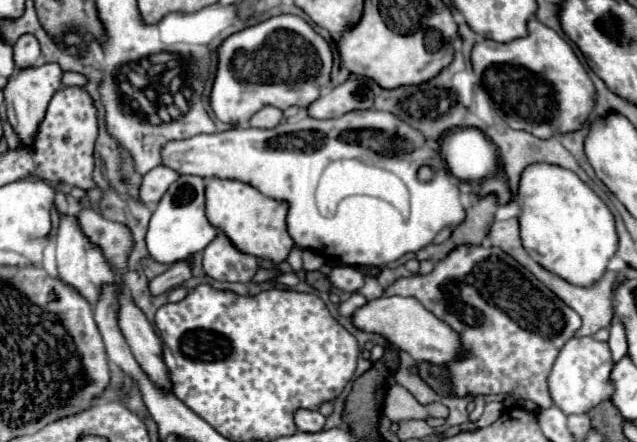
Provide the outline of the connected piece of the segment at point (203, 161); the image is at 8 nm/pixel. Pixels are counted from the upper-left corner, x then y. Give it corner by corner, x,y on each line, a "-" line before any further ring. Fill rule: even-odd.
366,109
366,111
352,111
346,113
344,117
338,119
312,119
306,117
302,121
290,123
284,121
280,125
276,125
274,129
230,129
230,131
222,131
222,133
214,133
214,135
194,135
190,139
182,139
182,141
170,141
168,145
164,145
164,153
162,153
162,163
176,169
180,175
200,175
204,179
216,177
216,179
236,179
242,183
248,183
252,187
256,187
262,195
274,199
274,201
284,201
288,203
288,215
286,215
286,225
288,225
288,233
294,239
294,243
302,249
312,249
318,251
322,255
328,257
342,257
344,265
374,265
374,267
382,267
386,263
392,263
396,259
400,259
406,253
416,253
420,249
424,249
426,245
430,245
434,241
434,237
444,229
444,227
454,227
460,225
466,219
466,211
460,203
460,191
458,191
458,179
446,169
444,159
440,155
440,151
436,147
430,147
426,137
412,129
406,121
400,121
396,115
388,113
388,111
374,111
374,109
-
366,129
378,129
384,131
388,137
392,137
392,141
396,139
396,149
392,147
390,155
382,155
382,153
374,153
372,149
366,149
358,143
346,143
342,139
344,131
366,131
-
338,159
360,159
364,163
374,163
378,167
384,167
386,171
396,173
404,185
408,187
408,197
410,197
410,205
408,205
408,221
404,221
402,225
376,225
376,227
366,227
366,225
340,225
340,217
322,217
316,209
314,197
316,197
316,181
320,179
322,171
326,169
328,163
338,161
-
422,165
428,165
434,169
434,177
430,181
420,181
418,179
418,169

